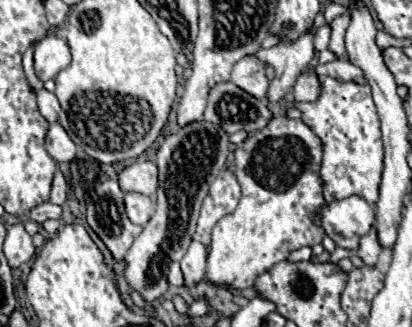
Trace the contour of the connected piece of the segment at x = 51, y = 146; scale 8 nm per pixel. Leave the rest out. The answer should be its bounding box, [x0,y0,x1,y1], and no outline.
[46,124,76,162]

